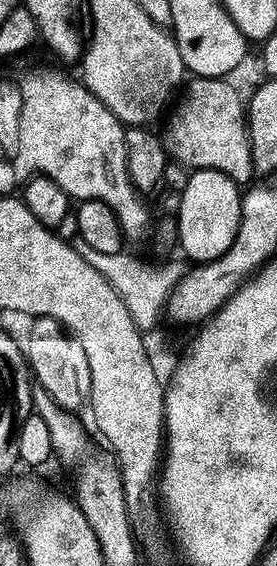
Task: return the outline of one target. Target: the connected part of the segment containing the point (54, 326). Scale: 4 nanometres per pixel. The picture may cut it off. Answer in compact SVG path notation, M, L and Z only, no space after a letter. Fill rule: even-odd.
M38 317L31 322L32 330L26 341L26 361L32 364L35 384L44 389L54 403L69 411L80 411L89 404L92 396L92 372L86 351L76 342L76 338L59 325L52 317Z

